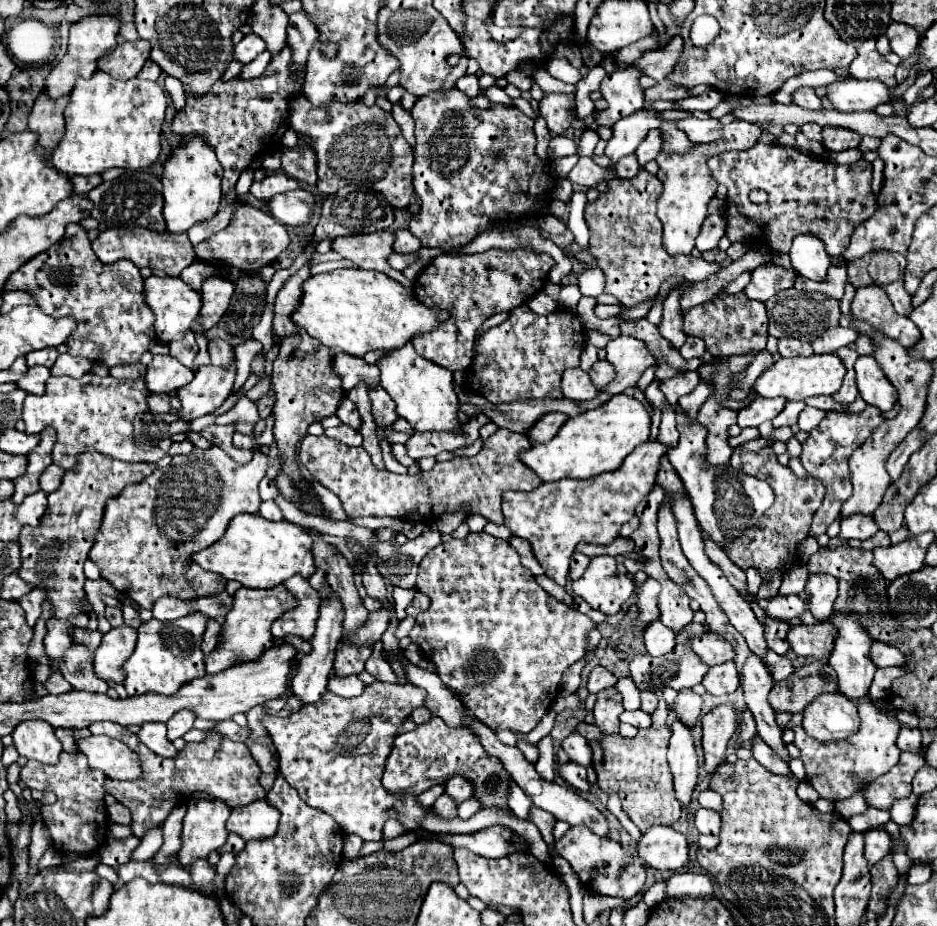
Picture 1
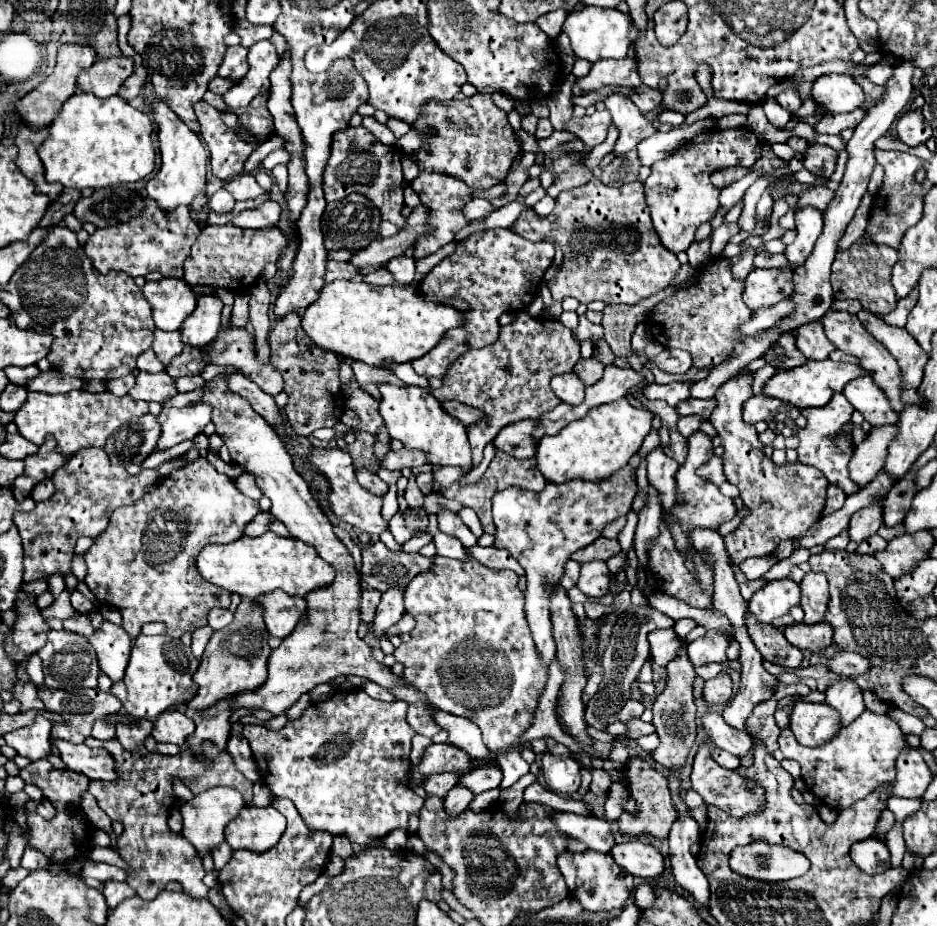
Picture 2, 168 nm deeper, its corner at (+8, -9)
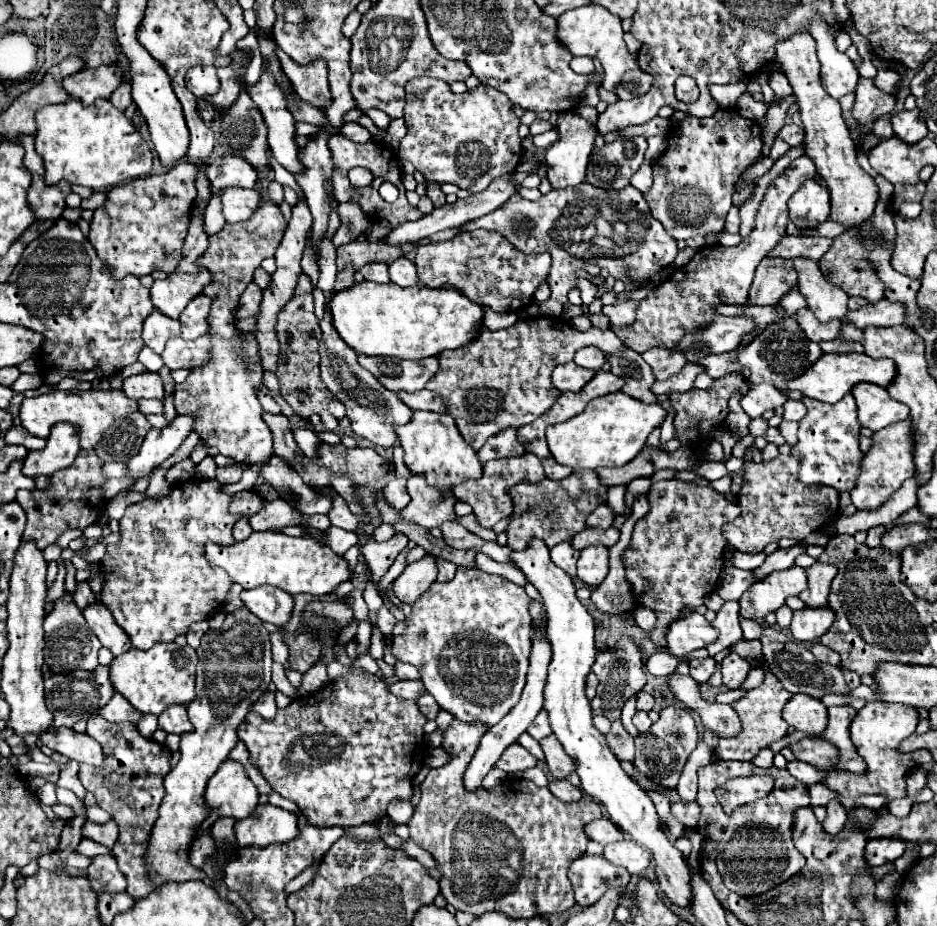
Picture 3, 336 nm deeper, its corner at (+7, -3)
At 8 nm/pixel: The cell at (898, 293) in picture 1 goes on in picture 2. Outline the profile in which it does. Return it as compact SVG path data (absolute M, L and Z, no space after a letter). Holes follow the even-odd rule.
M864 235L854 245L844 251L838 251L831 267L830 283L834 299L858 299L864 309L874 315L884 315L896 309L896 293L890 281L890 271L898 261L898 251L888 245L868 243Z

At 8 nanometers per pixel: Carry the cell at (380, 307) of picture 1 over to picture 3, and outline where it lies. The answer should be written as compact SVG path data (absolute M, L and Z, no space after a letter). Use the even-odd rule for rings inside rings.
M361 281L349 289L333 293L329 297L327 307L333 317L333 327L351 349L355 349L359 355L395 357L395 359L423 359L439 355L445 349L457 349L477 337L477 325L483 319L483 309L471 299L467 299L461 291L429 289L425 285L399 287L393 283L381 285L373 281Z

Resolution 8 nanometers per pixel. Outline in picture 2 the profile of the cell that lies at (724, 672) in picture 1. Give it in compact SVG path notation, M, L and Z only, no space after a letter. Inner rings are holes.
M726 671L718 673L704 685L704 699L714 705L726 705L732 697L732 679Z

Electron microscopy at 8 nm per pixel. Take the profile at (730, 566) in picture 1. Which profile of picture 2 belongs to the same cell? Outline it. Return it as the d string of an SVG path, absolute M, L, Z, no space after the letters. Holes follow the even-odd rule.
M748 613L746 625L748 625L748 633L754 645L758 645L758 651L762 653L764 659L768 659L770 663L778 663L782 667L790 667L790 669L802 667L802 659L804 659L802 651L790 645L782 631L778 631L772 625L756 623L756 619L750 613Z

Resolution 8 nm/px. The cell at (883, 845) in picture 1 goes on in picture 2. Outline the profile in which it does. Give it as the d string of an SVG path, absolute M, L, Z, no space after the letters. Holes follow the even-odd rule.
M876 837L854 843L850 849L850 857L868 875L876 875L890 867L890 851L886 843Z

